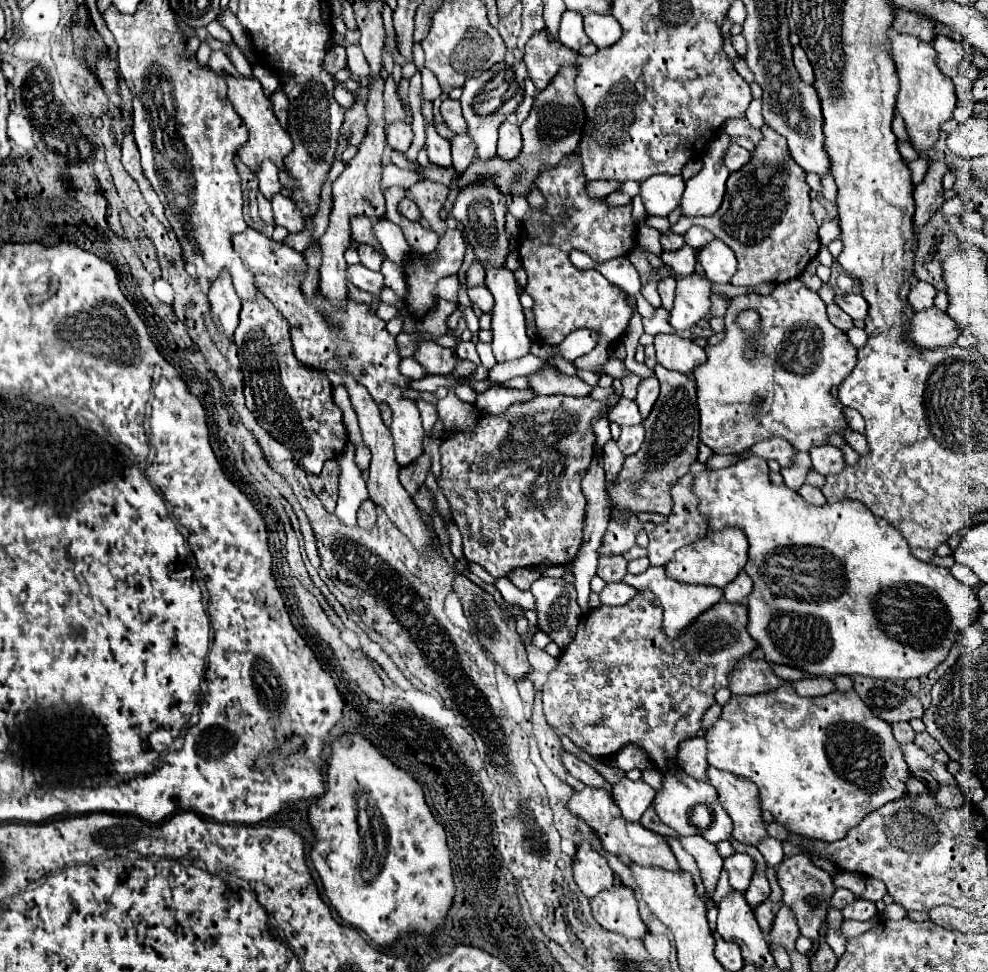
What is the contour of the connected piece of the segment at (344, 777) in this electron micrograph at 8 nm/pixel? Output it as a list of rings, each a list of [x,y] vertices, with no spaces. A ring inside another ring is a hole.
[[[341,734],[337,740],[331,742],[331,754],[327,758],[327,786],[325,786],[325,794],[319,796],[307,810],[307,820],[311,826],[311,832],[315,836],[315,842],[311,846],[311,862],[323,882],[325,894],[329,898],[329,902],[333,904],[333,908],[337,910],[337,914],[343,918],[343,922],[363,930],[375,944],[391,948],[395,946],[395,942],[399,938],[403,938],[405,934],[423,934],[423,936],[431,936],[447,918],[449,908],[453,906],[453,898],[455,898],[455,884],[453,884],[453,874],[451,874],[451,852],[447,846],[447,838],[445,838],[445,830],[439,822],[435,822],[429,806],[425,804],[423,798],[423,788],[421,784],[407,774],[405,770],[397,768],[389,758],[385,758],[385,754],[373,746],[367,738],[359,736],[359,734]]]

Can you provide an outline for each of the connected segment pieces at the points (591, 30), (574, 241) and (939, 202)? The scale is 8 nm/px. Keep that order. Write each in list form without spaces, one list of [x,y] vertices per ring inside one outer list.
[[[589,14],[585,16],[585,32],[597,48],[609,48],[621,38],[621,24],[611,14]]]
[[[577,152],[565,156],[561,164],[541,172],[541,176],[537,176],[537,188],[545,198],[545,206],[529,208],[529,218],[521,230],[519,256],[529,276],[525,292],[535,302],[533,312],[539,340],[555,346],[577,328],[595,330],[599,334],[597,346],[587,356],[579,358],[579,368],[593,370],[607,362],[607,348],[623,336],[633,316],[633,308],[629,306],[627,292],[605,280],[597,270],[575,268],[569,254],[573,248],[585,248],[585,254],[595,262],[627,256],[629,250],[635,248],[637,232],[631,218],[631,204],[609,206],[605,200],[593,200],[587,194],[587,180]]]
[[[929,162],[929,170],[927,176],[923,178],[923,182],[919,186],[915,186],[913,198],[915,198],[915,232],[919,232],[921,224],[925,224],[929,220],[929,216],[933,212],[937,212],[943,206],[943,186],[941,186],[941,178],[947,172],[947,164],[943,162]]]

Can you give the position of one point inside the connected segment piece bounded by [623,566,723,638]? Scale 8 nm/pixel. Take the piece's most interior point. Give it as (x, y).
(682, 602)

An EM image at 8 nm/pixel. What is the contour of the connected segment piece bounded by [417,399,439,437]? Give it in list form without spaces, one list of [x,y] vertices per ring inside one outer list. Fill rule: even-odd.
[[[417,400],[417,406],[420,411],[422,425],[426,436],[430,436],[433,426],[439,419],[437,408],[435,405],[427,403],[423,400]]]

